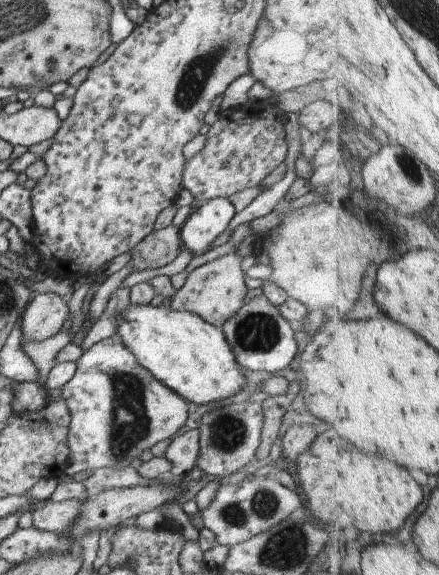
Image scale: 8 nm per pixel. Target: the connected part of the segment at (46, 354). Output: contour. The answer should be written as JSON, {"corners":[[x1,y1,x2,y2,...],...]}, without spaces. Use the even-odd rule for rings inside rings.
{"corners":[[70,330,59,332,47,340,42,340,42,342,21,340,21,349,36,364,36,368,40,370,40,380,37,380,37,382,40,383,41,387,44,387,46,376,50,374,50,370,55,366,54,358,56,358,56,354,64,346,67,346,73,337,74,333]]}

